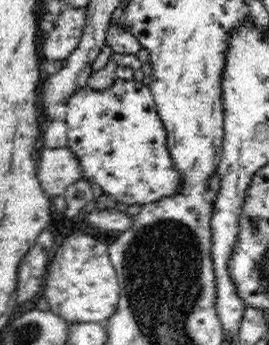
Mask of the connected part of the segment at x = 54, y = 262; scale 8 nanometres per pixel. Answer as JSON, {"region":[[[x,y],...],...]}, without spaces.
{"region":[[[72,232],[62,241],[49,265],[43,285],[43,295],[50,311],[67,322],[99,323],[114,313],[120,287],[115,267],[110,261],[107,243],[91,234]]]}

